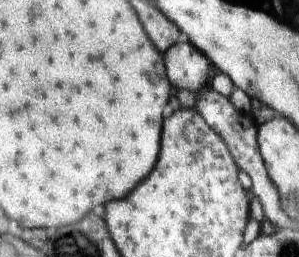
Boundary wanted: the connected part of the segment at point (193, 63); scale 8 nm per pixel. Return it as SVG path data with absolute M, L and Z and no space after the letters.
M184 37L164 53L164 63L170 83L195 94L208 87L214 73L212 63Z

